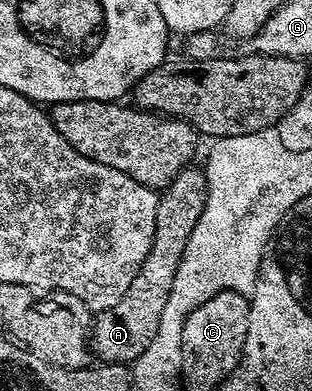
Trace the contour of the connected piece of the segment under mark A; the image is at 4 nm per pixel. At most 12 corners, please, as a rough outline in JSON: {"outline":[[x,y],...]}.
{"outline":[[206,175],[161,190],[142,266],[93,320],[91,352],[131,364],[159,329]]}

